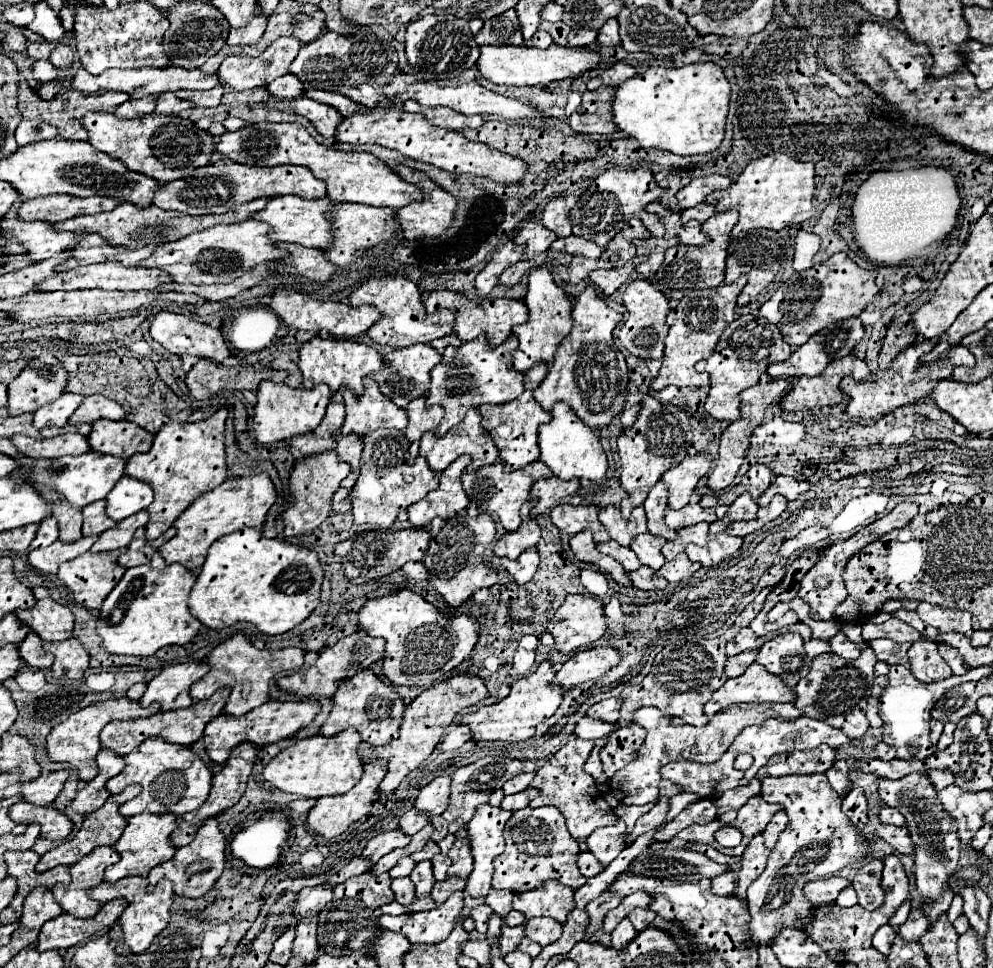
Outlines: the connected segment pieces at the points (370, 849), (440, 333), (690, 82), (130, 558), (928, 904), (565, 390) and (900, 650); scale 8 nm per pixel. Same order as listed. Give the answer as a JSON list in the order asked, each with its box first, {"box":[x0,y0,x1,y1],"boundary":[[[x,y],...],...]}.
[{"box":[361,829,411,867],"boundary":[[[399,829],[389,831],[389,833],[381,833],[381,835],[373,837],[373,839],[365,845],[361,859],[369,861],[369,865],[373,867],[385,853],[389,853],[389,851],[393,851],[393,849],[397,849],[397,847],[405,847],[409,841],[411,841],[411,837],[405,835],[405,833],[401,833]]]},{"box":[349,275,455,347],"boundary":[[[383,275],[383,277],[369,277],[357,291],[351,293],[349,297],[353,307],[361,305],[373,305],[377,307],[383,317],[367,331],[373,343],[379,345],[391,345],[391,347],[407,347],[415,343],[431,343],[433,339],[451,335],[455,329],[455,317],[451,311],[441,311],[433,317],[425,313],[423,301],[421,301],[421,291],[419,287],[401,277],[401,275]]]},{"box":[613,63,731,155],"boundary":[[[693,63],[675,69],[649,67],[643,75],[625,81],[613,101],[613,121],[627,135],[635,137],[645,149],[663,149],[675,155],[705,155],[721,147],[725,135],[725,121],[729,111],[731,83],[719,65]]]},{"box":[117,527,175,569],"boundary":[[[169,527],[169,529],[167,529],[161,537],[157,537],[155,541],[147,541],[147,539],[143,539],[143,537],[133,539],[133,541],[129,543],[127,551],[119,555],[117,563],[123,565],[123,567],[127,567],[127,569],[129,569],[129,567],[143,565],[143,563],[149,563],[149,559],[153,557],[153,553],[155,553],[165,541],[169,541],[173,535],[175,535],[175,529]]]},{"box":[877,773,961,927],"boundary":[[[911,773],[901,779],[877,779],[877,791],[885,805],[901,809],[907,829],[911,833],[911,841],[915,845],[913,851],[913,875],[915,875],[915,889],[921,899],[923,913],[929,921],[929,927],[939,919],[941,913],[945,913],[955,897],[951,889],[951,877],[957,873],[959,863],[959,851],[961,843],[957,837],[957,823],[955,819],[945,813],[941,803],[937,801],[937,791],[927,779],[927,773]]]},{"box":[535,287,629,429],"boundary":[[[587,287],[575,301],[573,319],[573,331],[557,349],[547,377],[535,389],[535,399],[545,411],[551,411],[557,401],[563,401],[587,427],[601,429],[623,411],[627,401],[629,371],[625,357],[613,345],[613,329],[621,321],[621,315],[597,297],[593,287]]]},{"box":[869,639,909,667],"boundary":[[[873,639],[869,645],[875,651],[879,661],[885,661],[889,665],[897,665],[897,663],[903,663],[905,667],[909,665],[909,657],[907,657],[909,643],[893,643],[889,639]]]}]

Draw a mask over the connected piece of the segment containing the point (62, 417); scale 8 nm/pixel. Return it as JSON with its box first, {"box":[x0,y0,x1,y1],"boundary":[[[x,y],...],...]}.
{"box":[33,393,81,429],"boundary":[[[63,393],[59,399],[39,407],[35,413],[33,413],[33,425],[37,429],[41,427],[51,427],[51,425],[57,425],[57,427],[63,427],[67,423],[67,419],[73,415],[73,411],[81,405],[81,395],[75,395],[75,393]]]}

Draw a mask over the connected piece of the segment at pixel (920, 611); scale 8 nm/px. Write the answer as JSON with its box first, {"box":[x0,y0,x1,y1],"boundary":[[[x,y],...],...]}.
{"box":[915,601,973,637],"boundary":[[[923,601],[923,603],[919,603],[915,613],[919,615],[921,621],[939,629],[939,637],[945,633],[961,633],[967,637],[973,635],[969,611],[947,609],[947,607],[939,607],[939,605],[931,605],[931,603]]]}

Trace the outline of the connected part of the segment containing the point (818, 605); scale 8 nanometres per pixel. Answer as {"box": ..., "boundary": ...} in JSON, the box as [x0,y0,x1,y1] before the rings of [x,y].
{"box":[799,503,917,621],"boundary":[[[899,503],[891,513],[879,517],[877,521],[865,525],[863,529],[859,529],[855,535],[851,535],[849,539],[845,541],[839,541],[839,543],[833,543],[829,545],[821,559],[805,573],[805,579],[801,579],[801,589],[799,589],[799,595],[813,607],[813,615],[815,619],[821,619],[821,621],[829,621],[829,619],[835,619],[835,609],[837,605],[845,599],[845,583],[843,583],[843,571],[845,571],[845,565],[847,561],[857,555],[861,549],[865,549],[869,543],[881,539],[885,533],[893,531],[893,529],[901,529],[905,527],[913,517],[917,515],[917,505],[915,503]]]}

